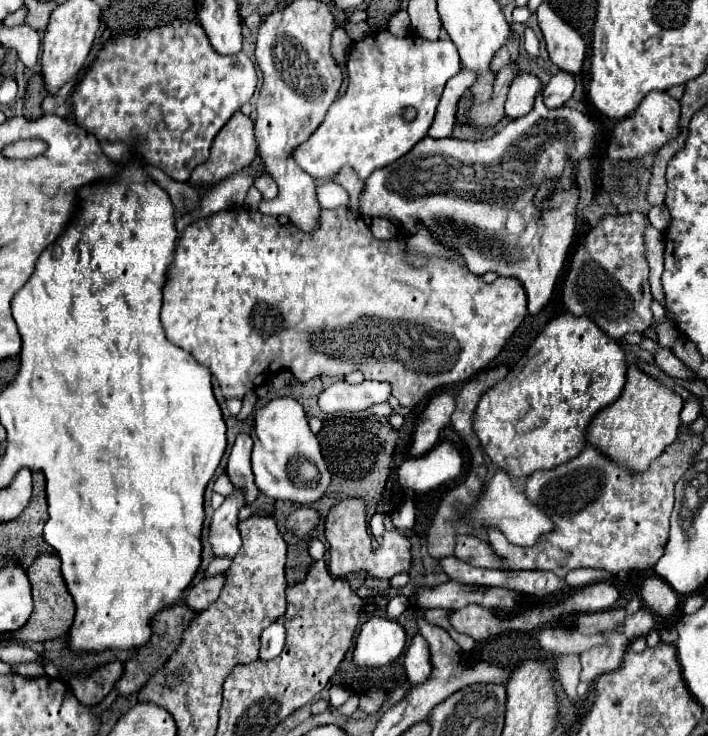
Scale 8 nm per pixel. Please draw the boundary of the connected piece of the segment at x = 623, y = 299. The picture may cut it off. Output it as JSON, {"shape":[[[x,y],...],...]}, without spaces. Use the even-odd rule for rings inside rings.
{"shape":[[[640,213],[604,215],[576,247],[570,271],[564,279],[564,307],[578,317],[584,315],[592,319],[612,339],[620,339],[626,333],[642,333],[652,321],[652,295],[642,239],[646,225],[648,219]],[[602,223],[610,223],[610,233],[604,231]]]}

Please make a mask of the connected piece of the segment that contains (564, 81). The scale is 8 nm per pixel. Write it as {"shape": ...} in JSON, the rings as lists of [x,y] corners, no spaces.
{"shape":[[[560,71],[544,87],[544,105],[548,109],[564,107],[564,103],[572,97],[572,93],[574,93],[574,77],[570,73]]]}

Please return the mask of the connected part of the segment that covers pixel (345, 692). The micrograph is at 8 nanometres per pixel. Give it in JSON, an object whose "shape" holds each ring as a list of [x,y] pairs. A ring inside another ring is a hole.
{"shape":[[[334,685],[334,687],[330,689],[330,705],[332,705],[332,707],[340,707],[350,695],[352,695],[350,689],[346,689],[346,687],[342,687],[342,685]]]}

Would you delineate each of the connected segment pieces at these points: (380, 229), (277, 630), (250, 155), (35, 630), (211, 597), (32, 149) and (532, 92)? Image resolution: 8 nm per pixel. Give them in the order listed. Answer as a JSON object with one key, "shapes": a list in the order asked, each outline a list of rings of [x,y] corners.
{"shapes":[[[[378,217],[378,219],[372,219],[372,225],[370,225],[370,229],[372,229],[372,233],[374,233],[374,237],[376,239],[394,239],[396,237],[396,227],[388,221],[388,219],[382,219],[382,217]]],[[[274,621],[272,625],[268,625],[262,631],[262,647],[260,647],[260,659],[268,661],[268,659],[276,659],[276,655],[280,655],[280,651],[284,649],[286,643],[286,631],[284,625]]],[[[236,111],[236,115],[220,129],[220,135],[216,135],[208,161],[192,171],[190,181],[192,183],[214,185],[214,183],[226,179],[228,175],[234,175],[234,173],[242,171],[244,167],[248,167],[254,161],[256,151],[258,149],[256,149],[256,141],[254,141],[254,121],[252,121],[252,117]]],[[[40,555],[30,567],[28,577],[32,583],[32,597],[34,597],[34,611],[28,619],[28,623],[14,631],[14,639],[26,643],[26,641],[48,641],[66,635],[74,621],[74,601],[66,589],[66,583],[60,573],[60,559],[58,555]]],[[[226,573],[202,579],[198,585],[194,585],[186,591],[184,603],[190,609],[196,609],[196,611],[202,611],[204,607],[210,607],[218,599],[220,591],[224,589],[224,579],[226,579]]],[[[24,139],[24,141],[16,141],[12,145],[8,145],[4,149],[4,155],[6,157],[12,157],[12,159],[32,159],[32,157],[38,157],[42,155],[44,151],[48,149],[47,144],[40,139]]],[[[518,73],[508,89],[508,99],[504,105],[506,115],[512,119],[518,119],[524,113],[530,113],[538,89],[540,89],[540,79],[536,75]]]]}

